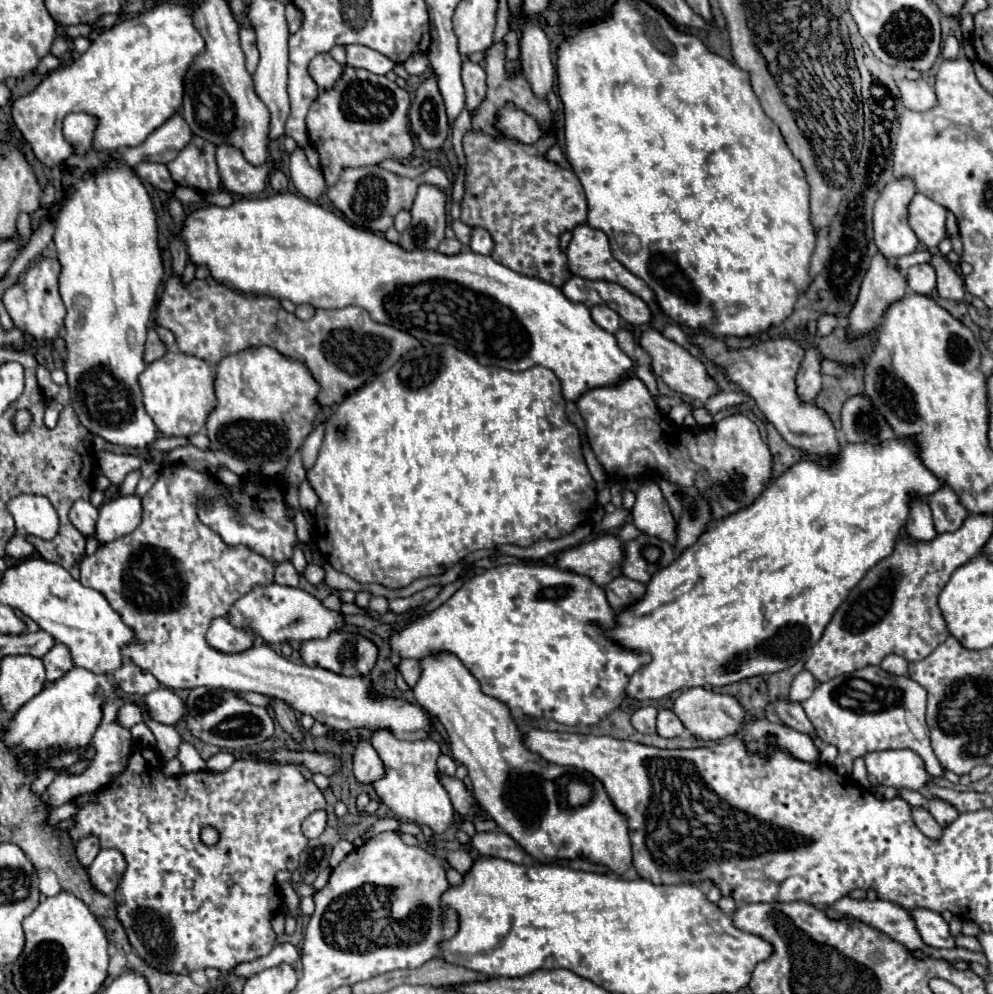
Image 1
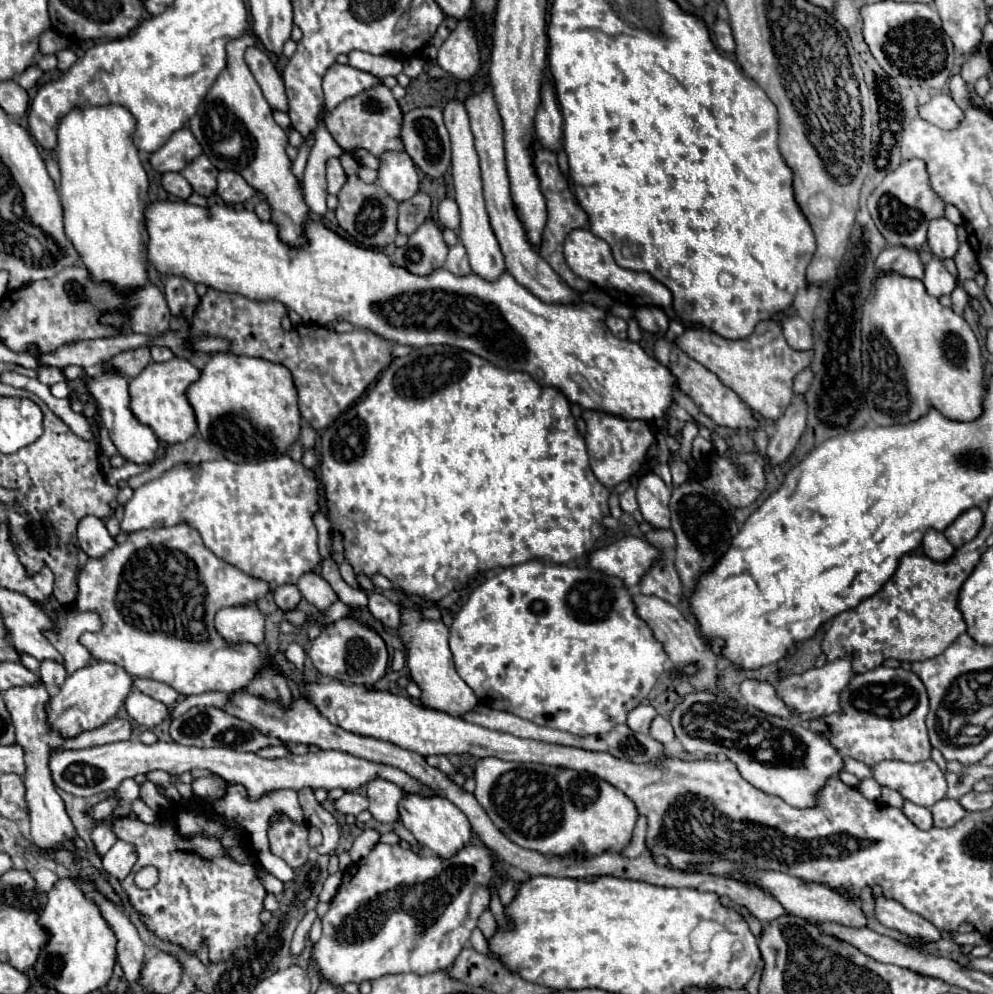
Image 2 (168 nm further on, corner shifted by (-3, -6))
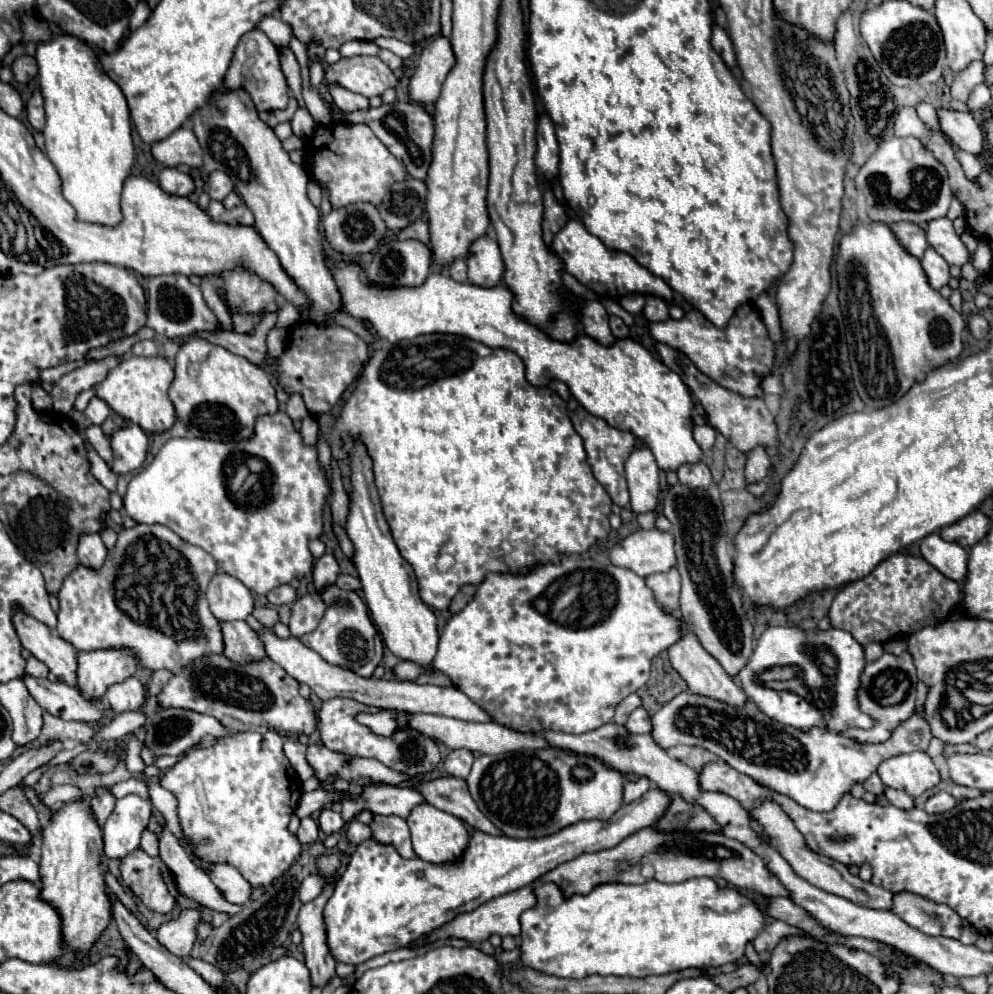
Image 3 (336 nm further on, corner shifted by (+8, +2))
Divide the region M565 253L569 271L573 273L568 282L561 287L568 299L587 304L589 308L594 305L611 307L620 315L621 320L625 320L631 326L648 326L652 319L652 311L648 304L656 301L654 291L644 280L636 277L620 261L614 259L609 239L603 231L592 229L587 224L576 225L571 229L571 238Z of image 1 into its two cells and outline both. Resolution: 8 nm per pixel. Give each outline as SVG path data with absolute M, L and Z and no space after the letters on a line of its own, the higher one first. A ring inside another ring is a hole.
M587 224L576 225L574 229L571 229L571 238L565 253L569 271L573 273L573 276L616 283L630 291L630 293L640 297L647 304L656 301L652 288L640 277L636 277L631 271L628 271L620 261L614 259L612 250L610 250L609 239L603 231L592 229Z
M570 276L568 282L561 287L561 291L568 299L587 304L589 308L594 305L611 307L620 315L621 320L625 320L631 326L640 325L644 328L652 319L649 305L616 283Z

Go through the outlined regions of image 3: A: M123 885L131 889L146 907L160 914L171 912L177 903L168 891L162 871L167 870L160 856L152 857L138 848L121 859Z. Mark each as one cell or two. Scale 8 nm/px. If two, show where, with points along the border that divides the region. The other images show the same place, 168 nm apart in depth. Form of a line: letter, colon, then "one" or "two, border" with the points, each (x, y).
A: one

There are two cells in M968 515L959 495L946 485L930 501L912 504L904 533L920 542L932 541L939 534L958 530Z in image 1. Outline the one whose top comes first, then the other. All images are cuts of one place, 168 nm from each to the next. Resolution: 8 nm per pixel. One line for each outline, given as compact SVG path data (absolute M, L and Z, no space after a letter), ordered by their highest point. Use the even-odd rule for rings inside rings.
M947 485L932 495L927 504L932 510L933 524L939 534L958 530L969 515L959 495Z
M927 502L912 504L911 515L906 522L904 533L920 542L932 541L939 535L934 527L932 510Z

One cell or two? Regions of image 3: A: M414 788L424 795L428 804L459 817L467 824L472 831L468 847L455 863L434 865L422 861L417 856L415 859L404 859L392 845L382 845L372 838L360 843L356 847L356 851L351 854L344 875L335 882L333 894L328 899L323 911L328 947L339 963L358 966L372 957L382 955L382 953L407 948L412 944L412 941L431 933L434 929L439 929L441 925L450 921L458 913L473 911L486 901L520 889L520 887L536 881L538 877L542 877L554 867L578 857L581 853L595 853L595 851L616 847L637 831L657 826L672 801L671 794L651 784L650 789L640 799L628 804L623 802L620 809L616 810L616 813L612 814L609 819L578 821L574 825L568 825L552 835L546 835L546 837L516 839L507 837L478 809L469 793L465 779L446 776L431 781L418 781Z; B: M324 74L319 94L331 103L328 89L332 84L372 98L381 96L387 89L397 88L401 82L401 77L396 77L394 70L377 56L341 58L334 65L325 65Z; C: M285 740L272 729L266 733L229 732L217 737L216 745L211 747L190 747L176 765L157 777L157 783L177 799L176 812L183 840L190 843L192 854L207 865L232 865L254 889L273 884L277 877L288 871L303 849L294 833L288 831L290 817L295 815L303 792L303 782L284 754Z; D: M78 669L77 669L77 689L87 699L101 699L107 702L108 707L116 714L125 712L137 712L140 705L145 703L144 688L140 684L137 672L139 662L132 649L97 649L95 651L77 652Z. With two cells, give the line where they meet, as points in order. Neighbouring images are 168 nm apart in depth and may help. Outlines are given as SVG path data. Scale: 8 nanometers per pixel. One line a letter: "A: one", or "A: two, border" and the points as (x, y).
A: two, border (472, 831), (480, 830), (494, 835), (504, 834)
B: one
C: one
D: two, border (135, 675), (111, 684), (105, 690), (104, 698)

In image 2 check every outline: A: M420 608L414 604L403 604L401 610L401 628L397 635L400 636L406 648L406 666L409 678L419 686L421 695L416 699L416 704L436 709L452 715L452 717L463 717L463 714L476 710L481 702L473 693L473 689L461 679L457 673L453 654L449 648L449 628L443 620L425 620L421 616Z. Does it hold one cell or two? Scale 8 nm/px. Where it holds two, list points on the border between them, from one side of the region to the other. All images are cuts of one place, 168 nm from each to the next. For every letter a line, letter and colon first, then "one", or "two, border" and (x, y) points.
A: one

